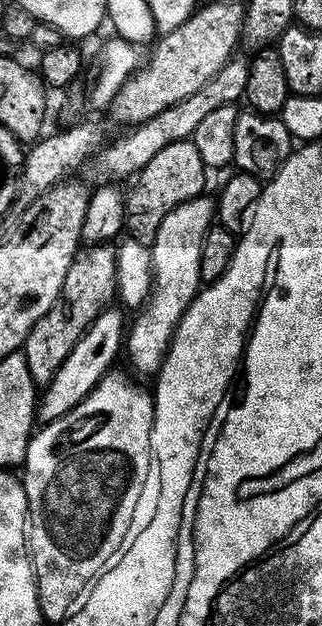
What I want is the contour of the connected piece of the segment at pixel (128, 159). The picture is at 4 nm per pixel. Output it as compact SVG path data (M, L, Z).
M241 53L235 54L223 65L220 73L216 73L214 78L209 79L203 87L192 97L181 99L179 103L172 104L171 107L165 107L160 113L156 113L151 119L146 119L140 124L131 126L123 133L119 139L114 139L98 157L98 171L102 175L113 176L115 180L122 181L125 175L129 177L137 176L138 172L164 149L164 145L172 145L172 141L180 141L193 136L196 125L207 113L212 113L212 109L220 109L220 105L229 103L237 104L243 98L248 83L248 69L250 68L250 59L242 56Z

